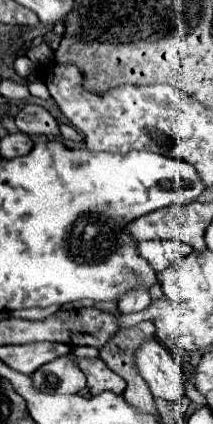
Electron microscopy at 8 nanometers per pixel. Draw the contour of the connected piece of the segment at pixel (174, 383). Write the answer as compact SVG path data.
M147 341L137 349L135 367L147 381L155 407L157 399L165 399L167 403L181 403L185 395L185 381L181 367L171 357L171 353L163 349L159 341Z

